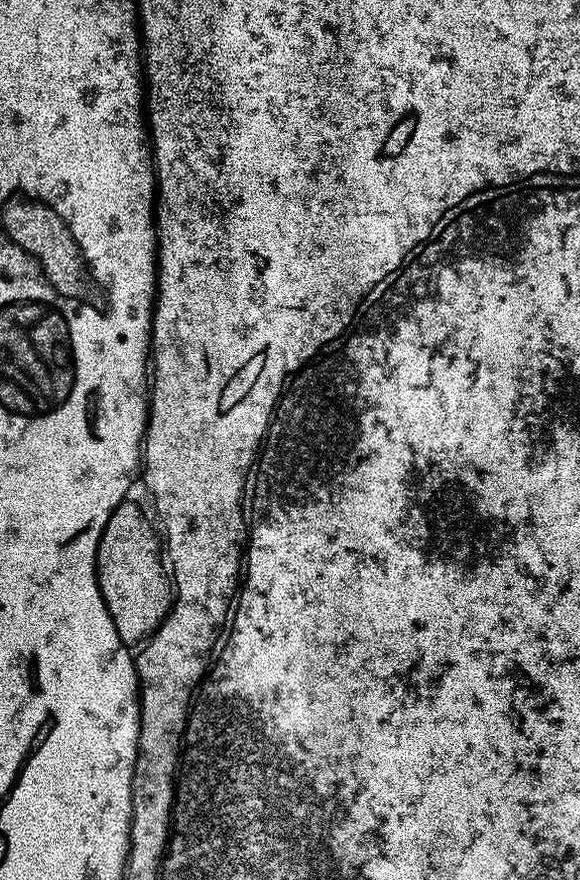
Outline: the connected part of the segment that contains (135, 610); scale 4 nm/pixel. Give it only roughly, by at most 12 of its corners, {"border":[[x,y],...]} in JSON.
{"border":[[144,512],[110,514],[96,551],[100,593],[126,646],[174,599]]}

